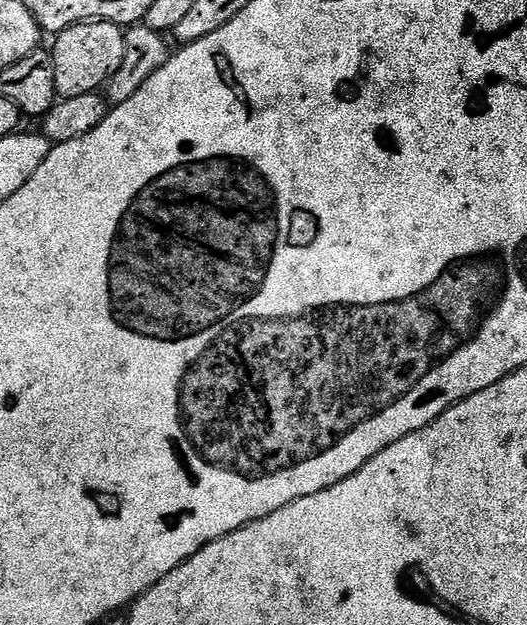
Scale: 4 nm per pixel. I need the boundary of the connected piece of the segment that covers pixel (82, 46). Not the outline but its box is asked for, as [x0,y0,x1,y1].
[50,20,125,100]

